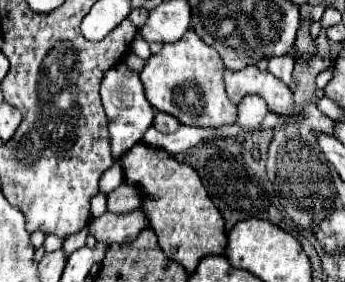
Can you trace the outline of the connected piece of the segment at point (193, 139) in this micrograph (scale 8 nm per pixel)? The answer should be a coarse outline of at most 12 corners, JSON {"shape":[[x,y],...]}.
{"shape":[[154,126],[142,136],[150,148],[178,154],[214,136],[214,128],[162,134]]}

